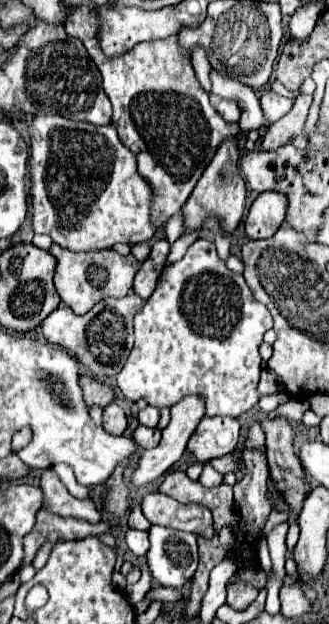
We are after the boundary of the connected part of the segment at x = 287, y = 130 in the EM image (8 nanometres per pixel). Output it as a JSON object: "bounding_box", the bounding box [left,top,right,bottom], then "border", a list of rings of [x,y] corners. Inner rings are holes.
{"bounding_box":[258,95,312,151],"border":[[[312,95],[296,97],[292,111],[266,129],[266,135],[260,141],[258,149],[274,151],[274,149],[278,149],[278,147],[282,147],[286,143],[290,143],[290,145],[294,145],[298,149],[306,149],[308,137],[302,133],[302,129],[304,129],[310,105],[312,105]]]}

